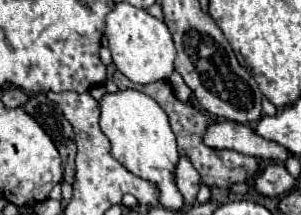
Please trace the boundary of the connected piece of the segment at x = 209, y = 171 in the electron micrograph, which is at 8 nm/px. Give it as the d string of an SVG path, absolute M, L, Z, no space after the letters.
M114 72L112 80L116 82L118 88L126 90L126 88L134 88L134 90L142 90L146 94L150 94L168 114L170 118L170 124L172 124L172 130L178 138L178 152L180 156L188 156L190 162L194 164L194 168L198 170L200 174L200 184L212 188L212 186L218 186L218 188L228 188L236 182L244 182L248 178L252 178L256 172L258 172L258 160L254 156L246 156L246 154L240 154L236 150L214 150L214 148L208 148L204 144L204 134L206 134L206 128L214 122L210 116L202 114L198 108L192 106L192 102L180 102L172 90L172 84L170 80L158 80L158 82L152 82L152 84L134 84L130 82L122 72Z

